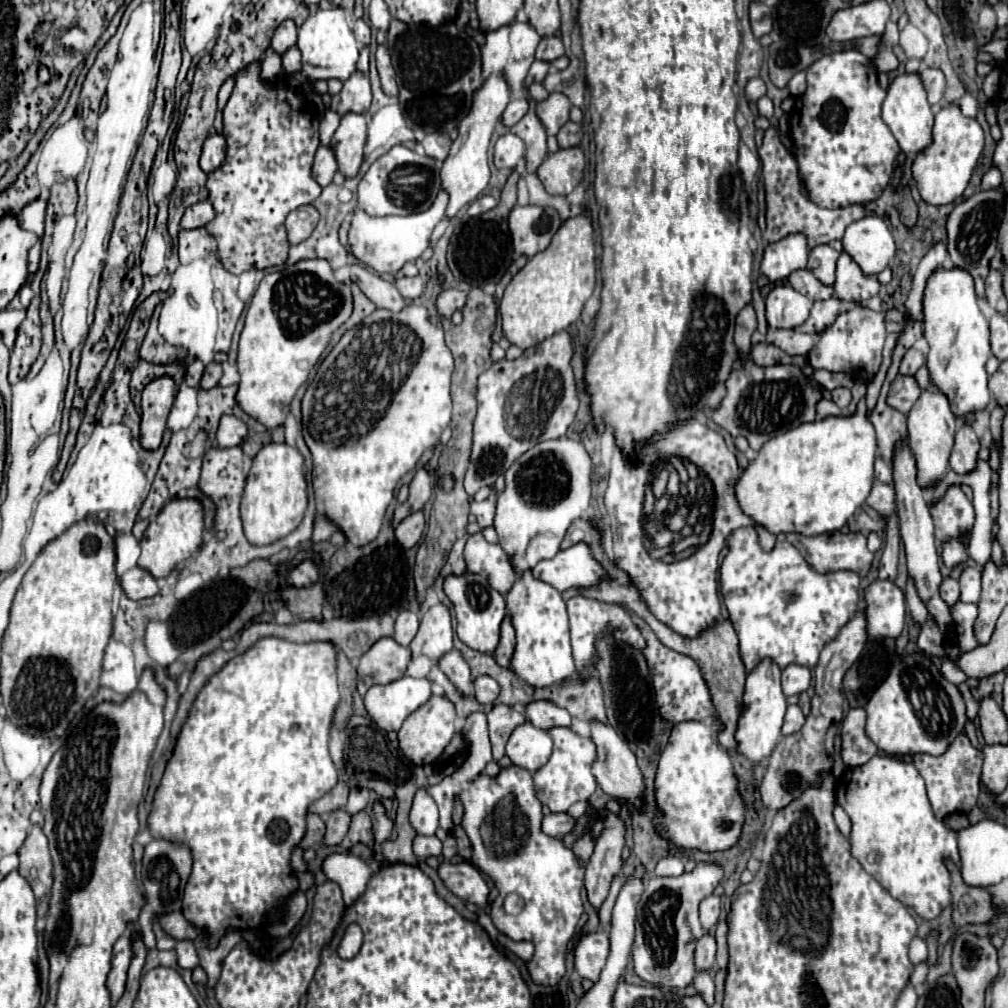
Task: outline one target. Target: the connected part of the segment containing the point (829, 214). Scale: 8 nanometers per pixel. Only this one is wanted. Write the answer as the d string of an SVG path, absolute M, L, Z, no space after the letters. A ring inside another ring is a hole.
M769 127L765 131L763 145L759 147L759 157L763 163L763 181L765 181L765 193L767 193L767 229L763 233L765 241L773 243L773 241L787 237L789 233L805 233L809 247L813 249L821 243L841 239L847 225L851 225L853 221L857 221L865 215L871 215L869 211L865 211L863 205L851 205L851 207L843 207L843 209L821 209L813 201L809 201L801 193L797 163L787 153L787 149L781 145L779 133L773 127Z

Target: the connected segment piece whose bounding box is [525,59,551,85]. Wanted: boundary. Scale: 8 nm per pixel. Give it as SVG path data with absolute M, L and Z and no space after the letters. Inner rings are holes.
M535 59L533 65L531 65L531 69L529 69L529 75L527 75L525 85L531 85L533 81L543 81L545 75L549 73L549 69L551 69L551 63L549 63L549 61L539 61L539 59Z

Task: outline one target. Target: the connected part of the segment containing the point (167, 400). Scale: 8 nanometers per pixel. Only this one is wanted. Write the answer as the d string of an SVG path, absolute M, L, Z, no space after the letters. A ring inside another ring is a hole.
M171 377L155 379L143 389L143 403L141 403L143 415L141 415L141 437L139 437L143 449L147 451L159 449L175 393L177 387Z

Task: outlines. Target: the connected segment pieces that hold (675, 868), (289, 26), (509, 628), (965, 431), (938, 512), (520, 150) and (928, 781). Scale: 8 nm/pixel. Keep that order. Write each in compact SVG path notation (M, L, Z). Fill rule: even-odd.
M677 857L661 859L655 867L657 877L679 877L683 873L683 863Z
M283 21L271 41L271 49L279 55L283 55L289 47L293 47L297 43L297 27L293 21Z
M507 613L505 619L503 619L503 623L501 623L501 639L499 639L499 645L497 645L495 653L493 653L495 661L501 667L509 667L513 649L515 649L515 631L513 631L513 625L511 625L511 617Z
M965 425L957 435L955 435L955 445L951 451L949 465L955 473L965 475L977 467L977 453L979 453L979 437L975 435L971 425Z
M959 485L947 489L939 503L931 505L931 517L935 523L935 537L945 539L969 539L975 523L973 503L965 497Z
M505 133L495 141L493 163L497 169L513 169L523 155L525 155L525 145L513 133Z
M961 733L951 745L945 755L913 755L913 763L921 777L925 779L927 797L933 807L933 813L937 819L943 819L953 813L969 813L977 799L979 799L979 777L981 777L981 763L983 763L983 751L975 749L965 733Z

